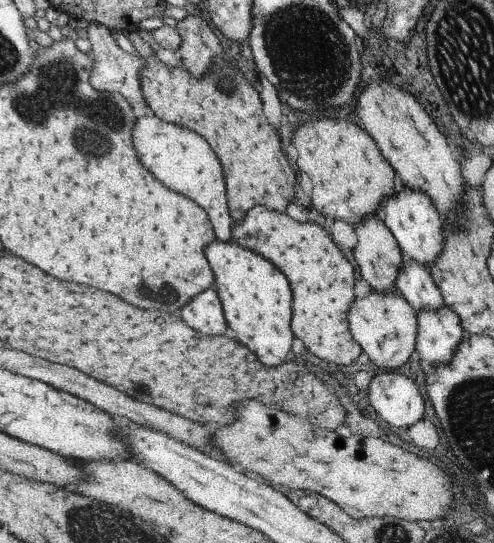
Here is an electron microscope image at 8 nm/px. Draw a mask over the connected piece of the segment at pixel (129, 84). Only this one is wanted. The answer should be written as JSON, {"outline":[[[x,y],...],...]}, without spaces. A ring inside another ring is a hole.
{"outline":[[[93,22],[83,24],[86,29],[91,49],[87,55],[92,61],[89,83],[94,90],[108,91],[109,93],[120,93],[130,103],[130,106],[141,105],[144,102],[141,95],[138,73],[142,70],[143,59],[140,55],[130,55],[122,51],[111,38],[111,32],[103,24]]]}

